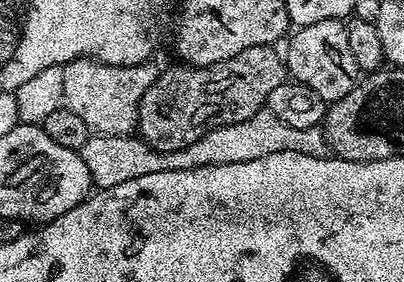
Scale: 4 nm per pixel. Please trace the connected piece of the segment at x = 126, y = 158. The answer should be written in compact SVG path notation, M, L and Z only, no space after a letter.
M261 110L244 122L209 128L208 133L200 140L173 152L159 152L136 134L126 136L92 134L89 135L86 146L82 146L79 151L81 158L86 162L86 170L90 170L93 185L97 189L118 186L130 178L142 178L142 174L202 166L222 166L230 162L250 162L254 158L266 158L266 154L279 152L297 152L322 158L329 155L330 149L328 140L324 137L323 127L286 126L286 122L282 122L282 118L278 118L273 112Z

